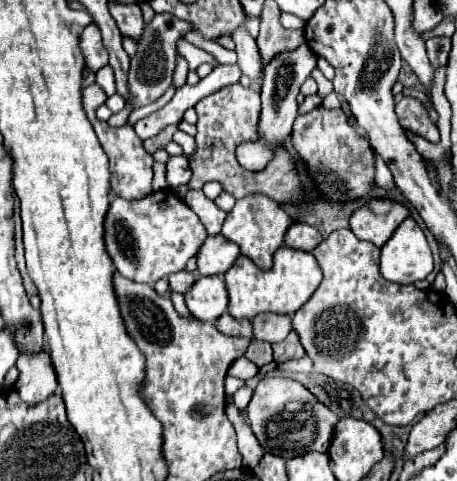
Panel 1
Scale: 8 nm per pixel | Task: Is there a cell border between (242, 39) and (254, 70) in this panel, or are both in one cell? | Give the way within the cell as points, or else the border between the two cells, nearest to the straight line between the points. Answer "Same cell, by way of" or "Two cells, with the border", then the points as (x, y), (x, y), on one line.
Same cell, by way of (248, 55)

